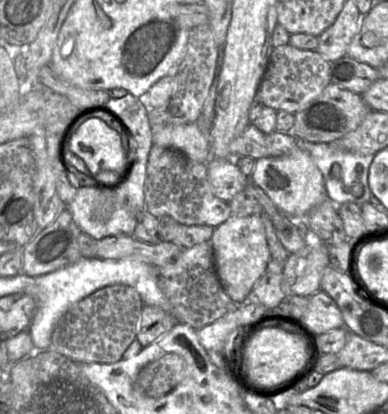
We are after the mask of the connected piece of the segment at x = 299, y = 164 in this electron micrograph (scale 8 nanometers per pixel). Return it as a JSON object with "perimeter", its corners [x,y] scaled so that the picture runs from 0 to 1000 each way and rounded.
{"perimeter":[[[771,355],[737,374],[657,386],[649,418],[639,428],[724,512],[771,531],[784,531],[796,510],[845,481],[827,415],[802,374]]]}

